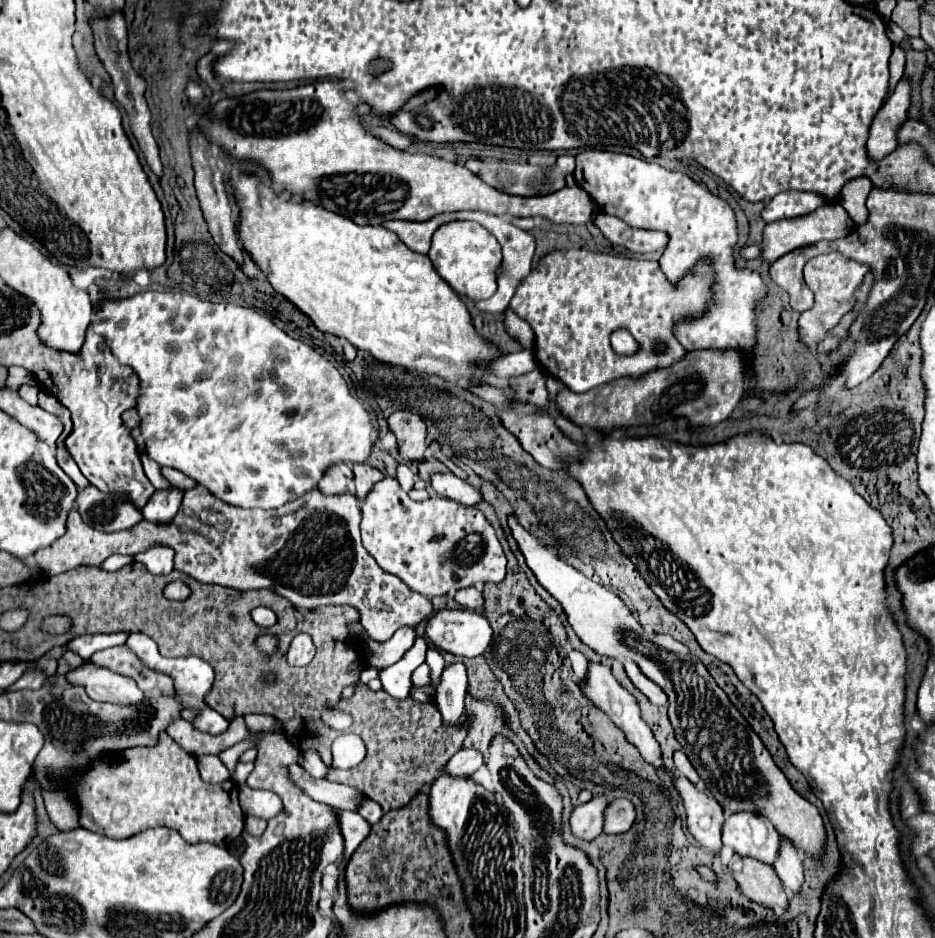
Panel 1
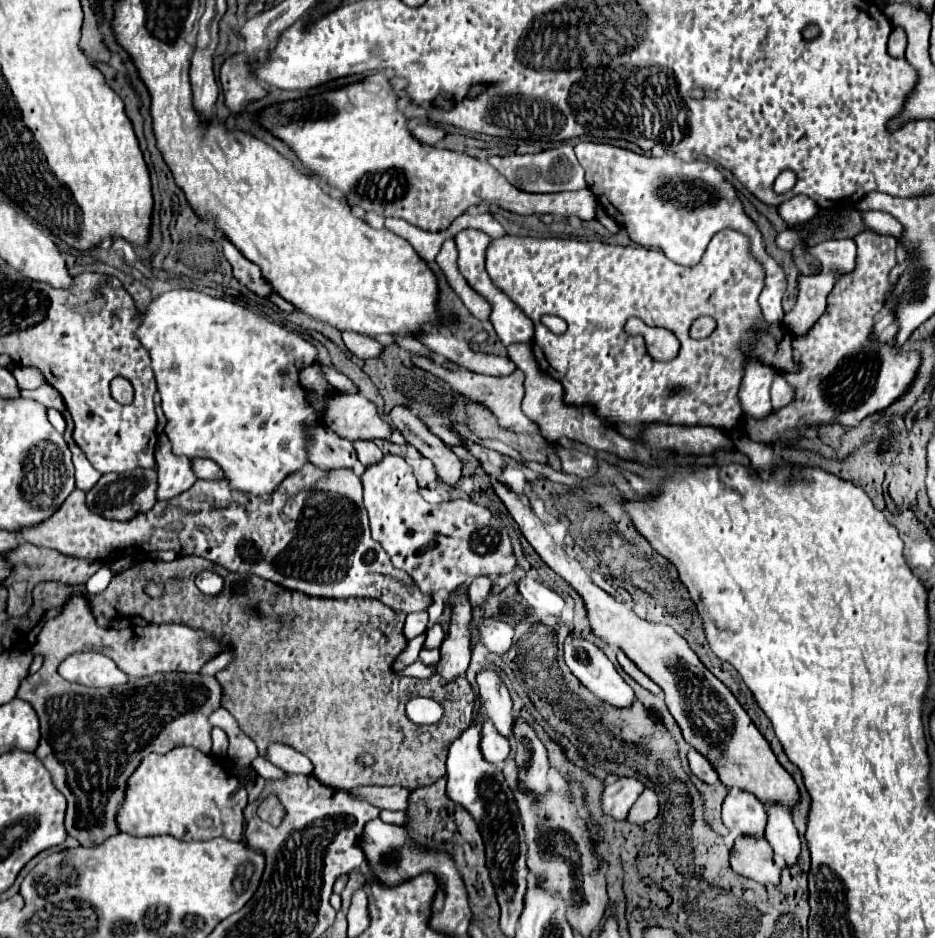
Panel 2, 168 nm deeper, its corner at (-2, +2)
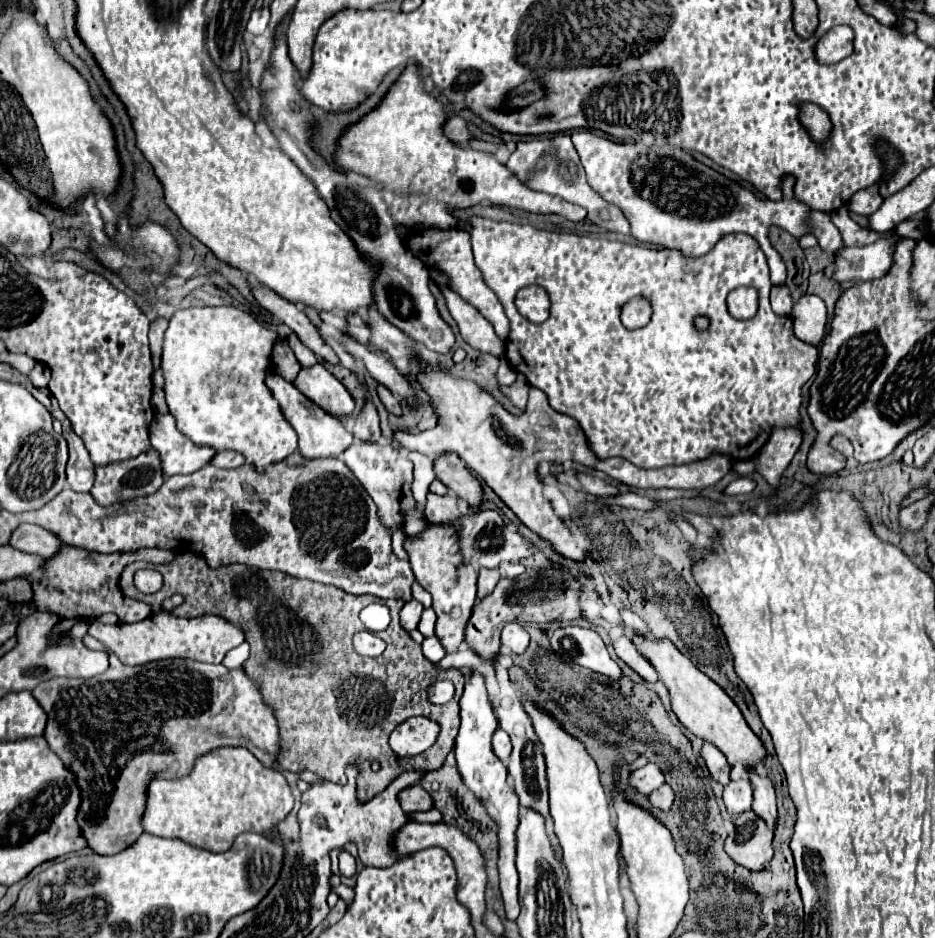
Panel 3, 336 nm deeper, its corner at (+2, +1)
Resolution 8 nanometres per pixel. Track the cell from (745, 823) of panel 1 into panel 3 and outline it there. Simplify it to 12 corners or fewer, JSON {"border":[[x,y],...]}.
{"border":[[748,777],[724,787],[728,813],[744,813],[752,805]]}

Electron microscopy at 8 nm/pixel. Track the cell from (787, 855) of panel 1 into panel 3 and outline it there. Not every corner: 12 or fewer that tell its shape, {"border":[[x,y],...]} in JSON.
{"border":[[748,769],[754,787],[752,809],[776,825],[774,783]]}

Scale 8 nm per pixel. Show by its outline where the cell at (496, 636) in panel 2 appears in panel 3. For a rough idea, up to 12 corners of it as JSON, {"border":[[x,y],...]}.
{"border":[[518,623],[502,631],[502,647],[510,653],[524,653],[530,635]]}

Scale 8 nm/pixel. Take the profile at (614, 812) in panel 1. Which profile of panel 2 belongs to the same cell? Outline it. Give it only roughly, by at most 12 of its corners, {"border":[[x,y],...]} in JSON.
{"border":[[644,790],[630,808],[626,820],[644,824],[658,814],[658,796]]}

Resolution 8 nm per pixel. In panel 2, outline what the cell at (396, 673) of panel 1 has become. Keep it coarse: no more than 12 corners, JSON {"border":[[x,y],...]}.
{"border":[[436,593],[434,602],[427,610],[428,630],[438,622],[445,608],[444,602]]}

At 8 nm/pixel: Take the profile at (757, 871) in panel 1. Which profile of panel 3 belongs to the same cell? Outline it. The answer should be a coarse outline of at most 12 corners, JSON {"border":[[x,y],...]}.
{"border":[[752,809],[734,819],[726,853],[758,871],[772,859],[772,829]]}

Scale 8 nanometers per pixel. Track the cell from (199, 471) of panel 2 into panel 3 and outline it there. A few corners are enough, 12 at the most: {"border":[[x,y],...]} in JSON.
{"border":[[218,451],[214,467],[234,469],[244,463],[238,451]]}

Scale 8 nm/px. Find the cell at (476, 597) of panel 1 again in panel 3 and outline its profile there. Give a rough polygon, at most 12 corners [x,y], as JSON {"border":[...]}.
{"border":[[482,569],[478,597],[488,595],[500,579],[498,569]]}

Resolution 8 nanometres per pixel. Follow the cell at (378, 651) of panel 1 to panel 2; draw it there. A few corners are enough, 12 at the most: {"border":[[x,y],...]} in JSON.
{"border":[[408,614],[406,640],[424,634],[428,614]]}

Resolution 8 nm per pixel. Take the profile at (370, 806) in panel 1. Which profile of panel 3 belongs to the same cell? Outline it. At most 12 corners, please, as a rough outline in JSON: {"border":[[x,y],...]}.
{"border":[[438,809],[412,813],[416,823],[440,823]]}

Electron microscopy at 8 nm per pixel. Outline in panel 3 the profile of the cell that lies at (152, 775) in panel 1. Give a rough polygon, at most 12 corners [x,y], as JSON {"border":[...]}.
{"border":[[222,747],[154,779],[142,827],[222,853],[294,807],[280,769]]}

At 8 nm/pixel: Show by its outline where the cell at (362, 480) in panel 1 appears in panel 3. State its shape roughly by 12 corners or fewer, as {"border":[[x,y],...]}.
{"border":[[372,401],[358,413],[354,435],[380,439],[380,417]]}

